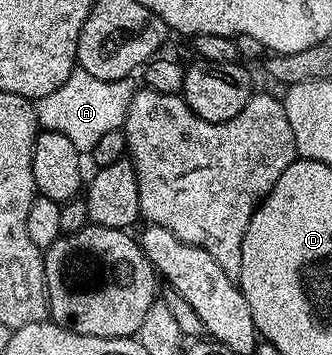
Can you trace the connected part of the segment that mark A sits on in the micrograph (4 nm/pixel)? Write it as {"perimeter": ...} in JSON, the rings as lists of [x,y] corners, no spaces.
{"perimeter":[[[74,69],[67,82],[60,88],[52,91],[51,94],[45,95],[43,98],[34,103],[36,110],[37,123],[44,131],[61,132],[65,136],[71,138],[76,148],[82,154],[90,153],[97,142],[107,134],[107,132],[122,129],[127,114],[130,108],[131,98],[137,91],[137,85],[132,77],[125,77],[117,80],[105,80],[92,77],[87,71]]]}

